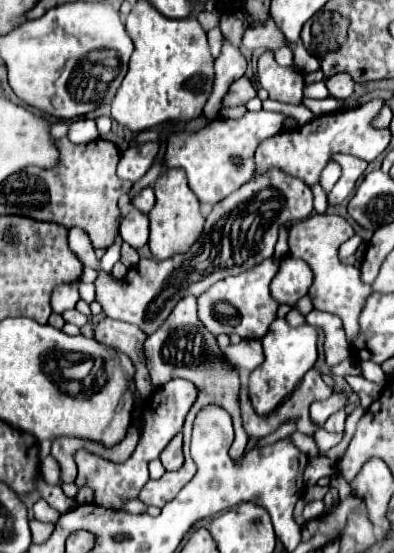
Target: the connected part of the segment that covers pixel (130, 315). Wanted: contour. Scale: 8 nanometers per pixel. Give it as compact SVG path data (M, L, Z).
M269 171L269 175L261 175L251 179L249 183L245 183L241 189L237 189L235 193L231 193L229 197L225 197L223 201L219 201L213 211L207 215L205 225L201 235L197 237L197 243L193 243L193 247L185 253L185 255L173 255L169 259L157 261L157 259L141 259L135 267L131 267L127 271L127 275L123 279L115 279L111 273L105 273L99 267L99 259L95 257L93 245L87 237L85 231L73 227L69 229L69 247L71 251L81 259L81 263L85 267L91 267L97 271L97 279L95 279L95 299L101 303L105 315L125 321L125 323L135 323L139 329L143 329L147 335L151 335L153 331L159 329L159 325L169 317L171 309L185 297L185 295L201 295L203 291L207 291L213 283L229 277L229 275L239 275L247 269L251 269L253 265L259 265L261 261L273 257L273 247L277 243L277 231L279 225L283 223L291 223L291 221L301 221L305 217L309 217L313 213L313 193L311 189L299 181L293 179L289 175L285 175L283 171Z

